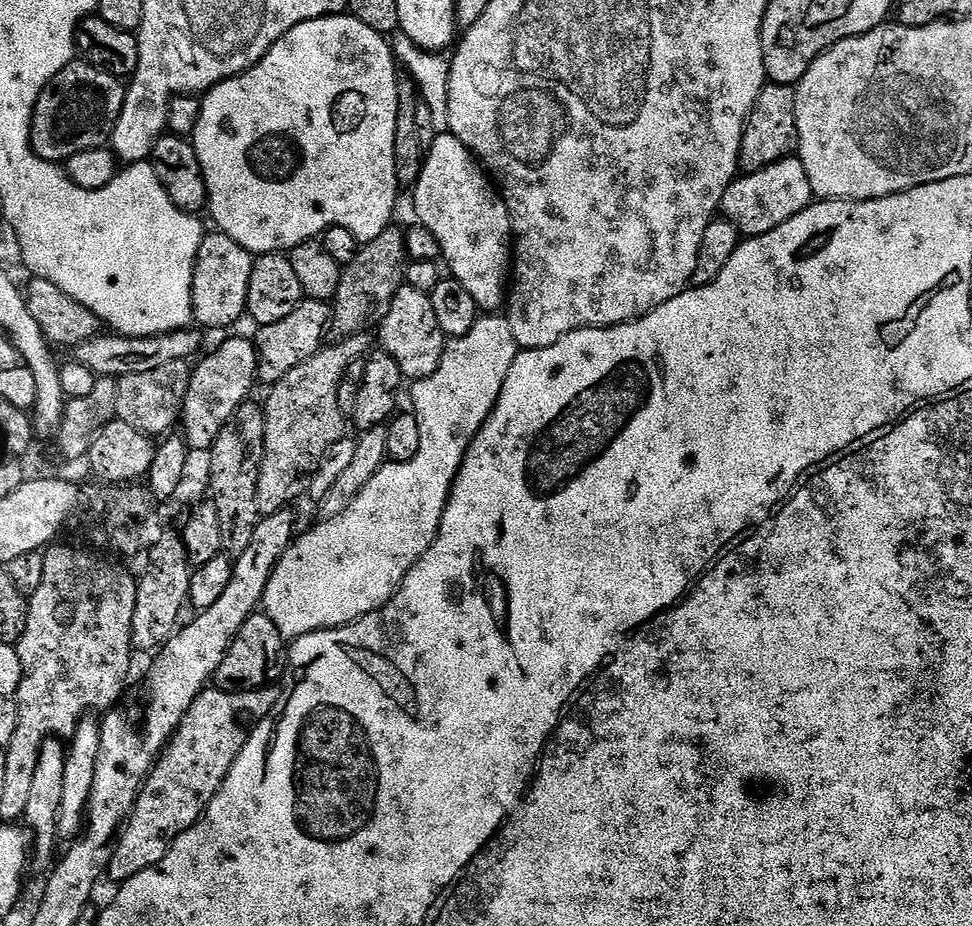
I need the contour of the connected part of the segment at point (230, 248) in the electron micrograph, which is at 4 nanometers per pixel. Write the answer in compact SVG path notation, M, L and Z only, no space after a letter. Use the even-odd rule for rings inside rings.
M216 234L213 240L212 237L205 239L198 257L196 273L192 276L192 319L201 329L232 328L240 319L245 319L253 263L253 253L238 246L238 242L234 242L229 236Z

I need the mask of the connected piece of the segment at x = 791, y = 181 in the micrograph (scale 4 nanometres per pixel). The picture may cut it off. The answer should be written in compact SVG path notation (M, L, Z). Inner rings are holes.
M789 158L733 180L724 195L722 216L739 230L741 237L761 236L806 210L813 200L810 178L802 162L798 158Z

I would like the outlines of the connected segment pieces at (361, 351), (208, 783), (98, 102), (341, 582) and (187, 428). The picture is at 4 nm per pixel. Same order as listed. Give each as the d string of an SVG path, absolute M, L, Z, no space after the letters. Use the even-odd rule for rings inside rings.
M361 334L359 336L346 336L343 337L339 342L340 344L329 343L327 346L320 349L318 354L314 354L306 362L302 362L302 366L294 366L294 370L290 370L290 374L286 374L286 378L279 380L277 384L271 385L270 391L272 392L268 396L268 401L263 401L262 409L264 411L265 420L265 452L264 461L261 464L261 472L258 474L258 486L257 486L257 504L258 510L261 516L269 516L275 512L283 512L292 503L295 502L299 496L309 495L310 485L312 483L312 477L316 475L318 469L320 469L321 464L324 463L326 457L331 453L332 449L337 447L341 443L340 440L344 436L344 424L346 424L346 417L342 414L342 410L338 406L338 390L340 389L340 384L347 377L347 366L350 364L352 359L358 359L360 357L367 357L369 353L373 351L374 340L371 335Z
M209 686L202 694L198 694L186 718L182 718L171 742L153 766L148 781L140 790L132 816L124 825L114 854L110 858L110 866L106 873L109 881L116 880L117 885L122 885L134 878L134 874L142 874L142 870L157 867L166 858L173 842L200 821L210 802L218 794L222 782L230 774L252 729L276 708L282 695L281 689L278 689L279 687L269 686L257 688L255 692L221 692L219 688Z
M76 62L71 67L63 68L41 92L32 115L32 148L36 152L36 157L41 162L67 162L79 152L103 149L103 144L105 147L111 141L112 131L124 105L125 91L125 85L117 77L103 72L101 68L93 68L87 62Z
M484 314L470 334L457 336L445 343L438 370L434 370L430 378L417 380L411 385L412 404L416 407L412 408L421 428L421 448L417 456L405 464L385 463L378 474L366 482L362 494L350 502L342 515L320 522L305 536L297 535L272 571L262 608L274 626L278 626L285 641L291 642L299 636L320 632L323 628L353 624L366 614L377 612L391 600L418 558L432 548L464 455L468 453L480 427L496 409L506 374L510 374L517 351L516 339L507 319L500 314Z
M236 336L225 344L220 344L204 361L193 367L190 386L186 390L182 413L182 435L189 449L207 453L222 433L222 428L231 422L232 416L249 397L252 383L257 383L256 346L251 339Z

